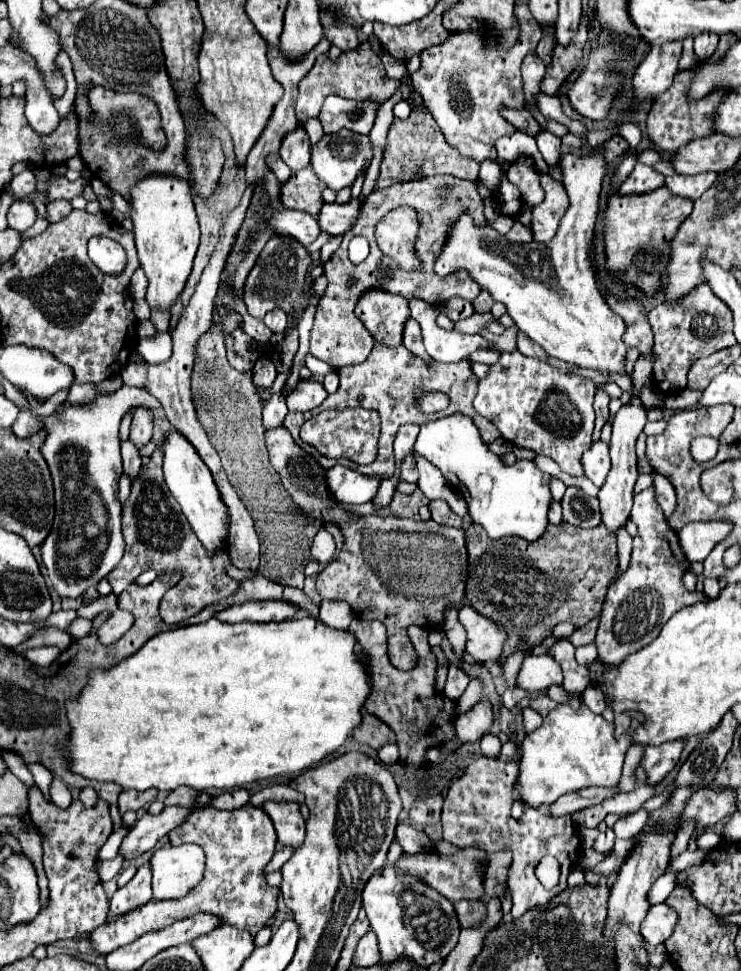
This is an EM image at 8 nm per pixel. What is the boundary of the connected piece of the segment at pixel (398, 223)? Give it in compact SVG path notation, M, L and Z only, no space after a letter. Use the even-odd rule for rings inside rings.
M397 207L387 213L375 231L379 249L395 259L405 271L419 271L419 255L415 255L415 239L419 235L419 217L413 207Z

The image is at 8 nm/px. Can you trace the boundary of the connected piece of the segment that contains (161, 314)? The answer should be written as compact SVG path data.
M158 310L158 312L153 312L153 321L155 324L155 328L158 332L166 332L169 329L170 326L170 319L171 319L171 311L165 310L161 311Z

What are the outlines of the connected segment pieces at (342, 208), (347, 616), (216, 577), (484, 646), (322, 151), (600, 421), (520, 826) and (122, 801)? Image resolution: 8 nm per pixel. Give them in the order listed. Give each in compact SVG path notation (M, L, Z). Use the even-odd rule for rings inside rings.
M359 197L343 205L325 203L325 207L319 213L321 231L327 231L331 235L347 233L355 225L355 219L359 219L359 207L363 207L363 201Z
M323 601L319 609L319 619L331 627L345 629L349 627L353 619L353 611L347 603L337 603L337 601Z
M155 449L149 465L141 469L139 477L131 485L131 495L123 505L123 535L127 543L125 555L107 579L113 585L113 593L119 595L133 583L139 573L147 569L155 569L157 575L181 573L181 595L178 588L170 588L164 595L170 597L163 598L159 612L163 621L183 621L197 615L207 605L235 595L235 591L239 589L239 581L227 575L231 559L225 549L219 551L219 555L207 555L207 551L203 551L203 545L191 531L185 515L179 511L179 505L167 491L161 473L161 461L163 451ZM173 600L175 603L170 603Z
M465 603L459 611L459 621L467 631L467 651L479 663L499 661L503 643L507 641L507 631L503 625L479 615L471 603Z
M347 129L335 135L325 133L319 143L311 147L311 167L315 175L335 191L353 185L365 159L371 159L369 135Z
M599 391L597 395L595 395L595 403L593 403L593 407L595 407L595 413L597 413L597 419L595 419L595 431L593 431L593 441L599 441L599 437L601 437L601 427L607 423L607 419L609 419L609 397L607 397L607 393L603 393L603 391Z
M485 756L477 758L467 765L465 775L459 781L451 783L441 815L443 839L453 843L455 847L479 847L487 853L497 853L503 849L513 851L513 861L507 871L507 891L513 899L511 915L515 919L519 919L519 915L527 913L531 907L549 903L555 895L563 893L567 889L567 875L583 855L581 837L571 815L553 817L547 811L541 813L538 809L526 806L521 819L511 817L513 785L517 773L519 769L513 762ZM545 855L553 855L561 863L561 881L551 891L543 889L543 885L535 877L535 867Z
M123 791L119 795L119 811L121 811L121 815L125 811L129 811L129 809L133 809L133 811L143 809L151 801L155 801L157 793L159 791Z

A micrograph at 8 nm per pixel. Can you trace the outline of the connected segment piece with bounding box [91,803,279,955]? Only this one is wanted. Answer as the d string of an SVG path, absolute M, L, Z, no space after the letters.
M251 803L233 811L219 811L219 809L207 807L205 811L193 813L185 825L173 829L169 833L169 839L171 839L171 845L197 843L203 847L207 855L203 881L199 883L199 887L191 889L191 893L185 899L179 899L179 901L151 899L147 905L137 907L135 911L113 919L109 925L97 927L91 933L91 943L95 945L99 953L107 955L123 945L133 943L137 937L141 937L147 931L163 929L179 919L197 915L201 911L219 915L225 923L245 929L251 935L255 935L261 927L265 927L265 923L275 915L279 889L271 887L265 881L263 869L275 853L277 835L275 835L275 827L271 819L261 807L253 807Z

